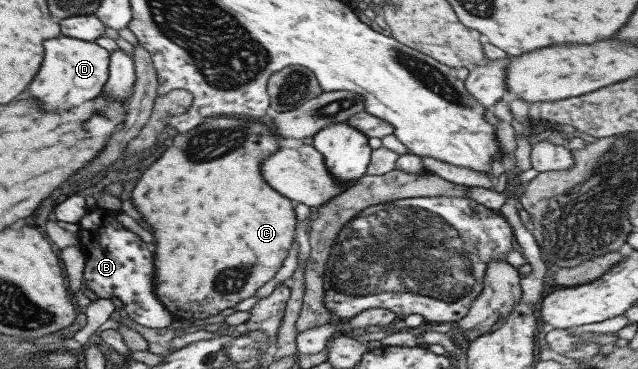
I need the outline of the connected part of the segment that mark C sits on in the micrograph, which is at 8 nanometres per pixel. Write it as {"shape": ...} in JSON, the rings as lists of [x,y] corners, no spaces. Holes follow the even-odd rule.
{"shape":[[[213,117],[207,119],[204,123],[199,124],[195,128],[184,133],[171,133],[170,145],[164,152],[153,161],[147,172],[143,171],[134,185],[130,199],[143,216],[143,220],[147,224],[151,224],[157,232],[155,238],[155,258],[153,258],[154,274],[154,293],[157,300],[162,301],[163,306],[170,312],[174,319],[188,320],[189,318],[201,320],[210,315],[218,314],[225,308],[232,308],[244,298],[254,296],[254,292],[262,287],[266,282],[273,278],[273,275],[281,268],[282,262],[288,255],[294,240],[294,225],[296,224],[296,216],[292,207],[292,201],[285,200],[278,192],[273,192],[270,186],[265,184],[265,180],[259,174],[259,164],[261,160],[265,160],[265,156],[277,151],[277,136],[265,124],[258,122],[257,119],[247,119],[241,117]],[[175,202],[173,208],[169,208],[169,204]]]}

